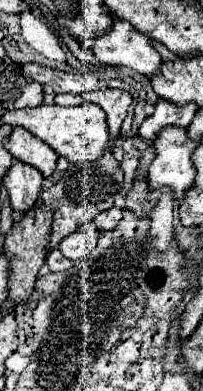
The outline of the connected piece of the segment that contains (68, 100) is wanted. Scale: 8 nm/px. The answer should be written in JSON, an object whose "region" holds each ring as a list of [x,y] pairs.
{"region":[[[58,94],[54,98],[54,103],[64,107],[77,106],[87,100],[87,96],[74,94]]]}

